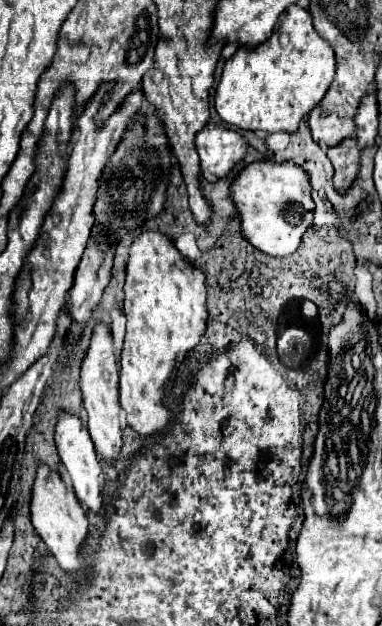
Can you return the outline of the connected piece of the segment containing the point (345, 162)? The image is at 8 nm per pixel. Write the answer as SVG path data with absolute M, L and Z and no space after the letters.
M345 139L341 145L329 149L327 157L335 167L335 175L333 175L335 189L343 195L357 181L361 167L361 149L357 147L355 139Z

